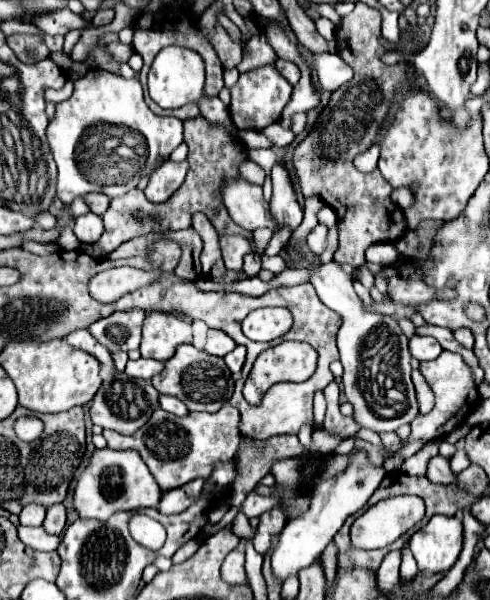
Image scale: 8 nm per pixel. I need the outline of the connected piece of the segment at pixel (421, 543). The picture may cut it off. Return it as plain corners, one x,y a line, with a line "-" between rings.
433,516
427,526
415,532
409,548
417,560
419,572
447,572
463,548
463,526
459,516

